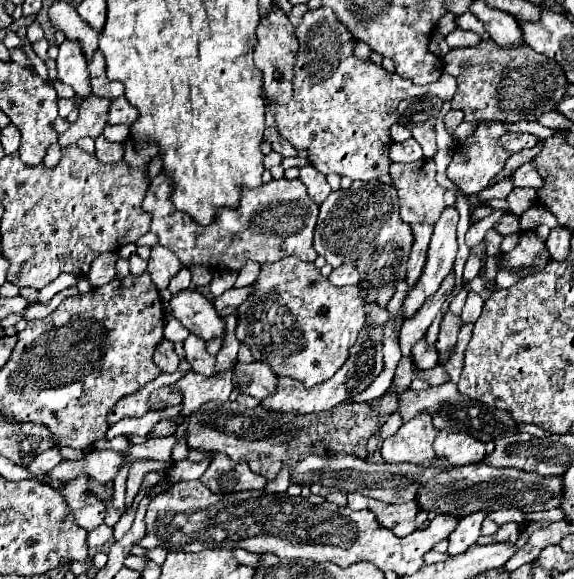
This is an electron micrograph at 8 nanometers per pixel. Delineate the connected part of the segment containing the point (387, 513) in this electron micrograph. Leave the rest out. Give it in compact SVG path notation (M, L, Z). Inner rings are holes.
M351 492L347 496L347 500L349 500L347 506L353 508L353 510L359 510L359 508L371 510L375 514L377 522L383 528L389 528L391 532L395 532L397 537L405 537L409 532L417 530L417 526L415 526L415 514L419 512L419 508L417 508L415 502L407 502L407 504L385 504L385 502L367 498L367 496L357 494L357 492Z

